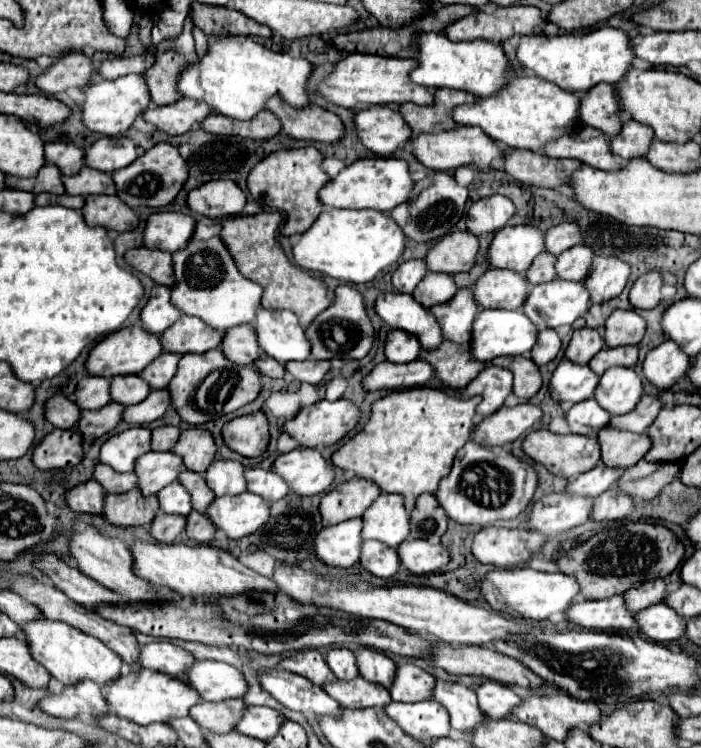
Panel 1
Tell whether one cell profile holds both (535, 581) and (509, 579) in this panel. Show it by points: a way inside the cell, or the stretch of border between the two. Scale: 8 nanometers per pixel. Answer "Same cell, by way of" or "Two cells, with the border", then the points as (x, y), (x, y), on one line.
Same cell, by way of (522, 581)

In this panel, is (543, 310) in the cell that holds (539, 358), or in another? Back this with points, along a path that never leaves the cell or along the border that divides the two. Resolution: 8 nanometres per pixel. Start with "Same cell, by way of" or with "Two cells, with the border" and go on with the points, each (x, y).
Two cells, with the border (540, 330), (546, 328), (557, 329)

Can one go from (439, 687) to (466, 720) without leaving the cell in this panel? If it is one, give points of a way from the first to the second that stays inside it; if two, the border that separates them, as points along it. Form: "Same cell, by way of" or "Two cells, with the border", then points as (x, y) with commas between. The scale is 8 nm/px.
Same cell, by way of (469, 718)

